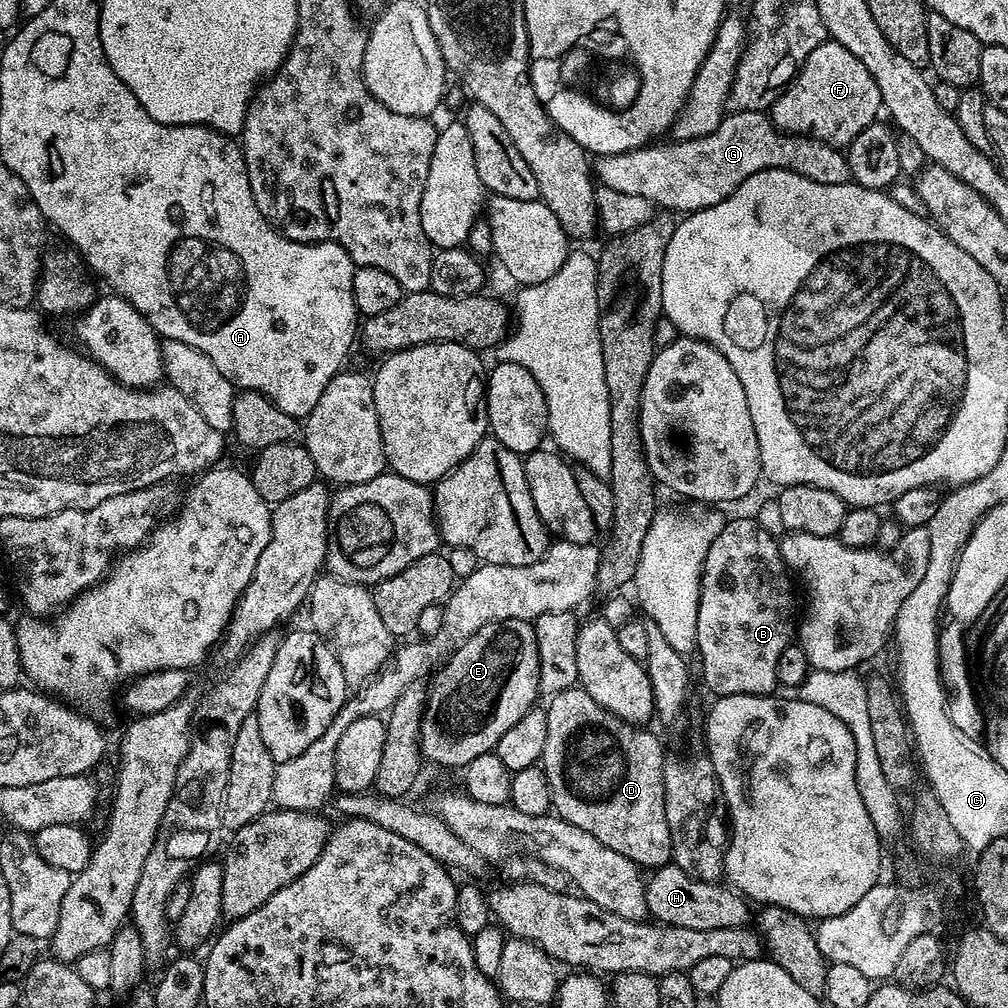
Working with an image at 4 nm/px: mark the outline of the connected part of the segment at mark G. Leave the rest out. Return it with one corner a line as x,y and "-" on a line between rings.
734,112
725,115
718,130
710,134
693,140
664,143
653,142
643,148
635,148
622,154
595,157
595,179
605,188
619,190
621,194
638,194
649,200
657,209
667,210
673,214
691,214
714,206
722,202
722,198
729,196
735,188
742,186
746,178
771,168
781,168
802,178
810,178
810,182
822,182
826,186
838,186
852,180
847,155
841,149
824,144
821,140
814,140
810,136
794,136
779,132
764,112

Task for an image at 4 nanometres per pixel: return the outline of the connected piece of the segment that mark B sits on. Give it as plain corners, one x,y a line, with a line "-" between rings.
729,519
714,538
704,559
704,572
700,575
696,648
704,667
704,684
716,692
717,697
766,696
777,691
778,658
782,658
782,650
793,643
798,628
797,621
792,621
796,604
792,601
791,579
793,577
780,556
777,537
766,534
755,519

